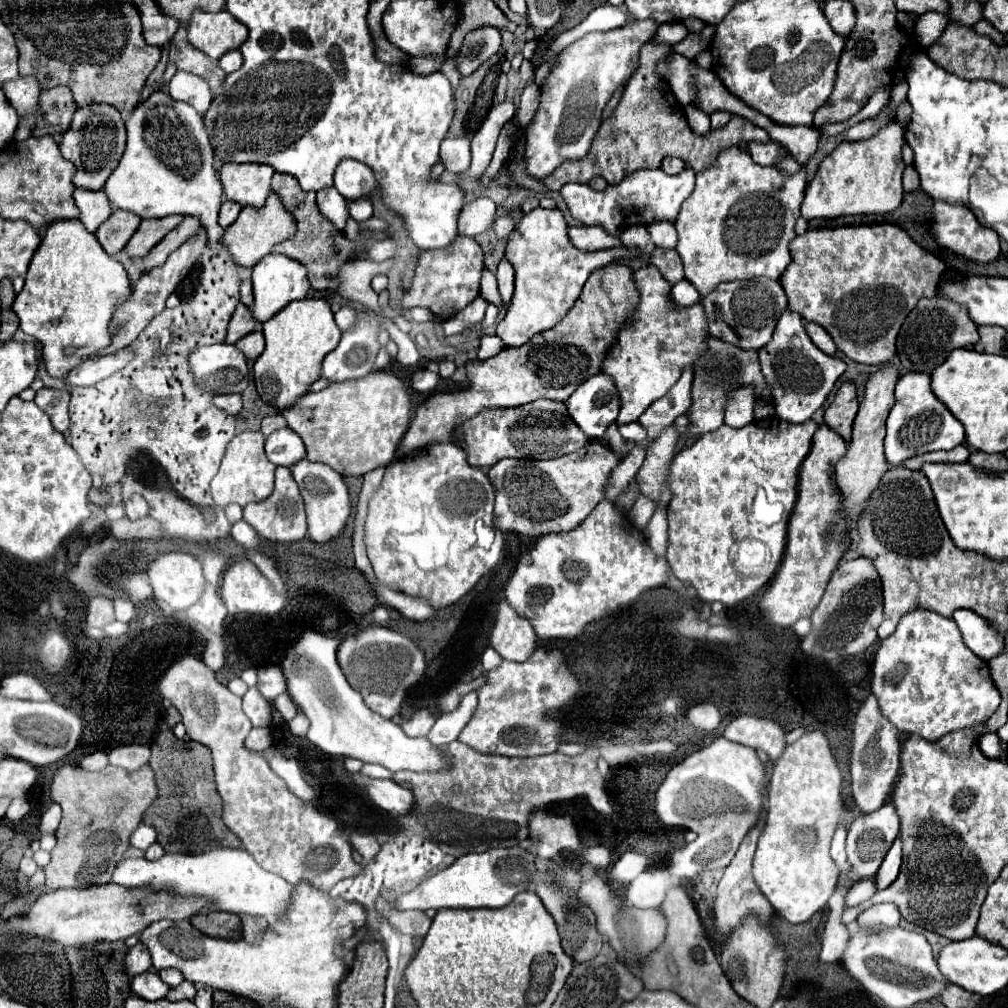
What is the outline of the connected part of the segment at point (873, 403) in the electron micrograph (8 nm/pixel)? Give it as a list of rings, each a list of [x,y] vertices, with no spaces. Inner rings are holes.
[[[886,365],[884,369],[870,375],[864,391],[864,401],[860,403],[858,415],[854,419],[854,431],[852,441],[848,445],[848,453],[838,461],[836,465],[836,485],[840,493],[844,495],[844,509],[850,513],[852,523],[862,513],[866,499],[876,489],[880,477],[888,471],[888,461],[884,457],[884,435],[886,435],[886,417],[890,409],[894,407],[894,385],[898,383],[898,369],[892,365]]]

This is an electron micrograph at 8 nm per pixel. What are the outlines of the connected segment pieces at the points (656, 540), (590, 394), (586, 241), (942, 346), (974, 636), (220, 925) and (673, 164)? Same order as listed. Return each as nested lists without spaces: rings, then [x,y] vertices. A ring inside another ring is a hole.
[[[656,509],[656,513],[652,515],[650,523],[644,529],[644,535],[646,535],[648,545],[654,549],[654,553],[664,557],[666,545],[668,545],[668,521],[666,521],[664,509]]]
[[[604,373],[590,377],[572,393],[572,397],[568,397],[566,409],[572,421],[588,437],[602,437],[606,427],[616,421],[620,411],[620,399],[614,381]]]
[[[582,225],[582,227],[570,227],[568,229],[570,241],[578,245],[580,251],[600,251],[600,249],[610,249],[610,247],[620,247],[620,239],[610,237],[602,227],[598,225]]]
[[[932,297],[932,299],[920,299],[916,309],[910,311],[906,317],[900,333],[898,333],[898,357],[900,363],[908,371],[922,371],[922,373],[932,373],[938,365],[946,361],[946,357],[960,347],[974,345],[980,339],[978,327],[974,321],[970,321],[968,309],[956,301],[942,299],[942,297]]]
[[[970,609],[954,611],[954,621],[958,623],[964,643],[984,661],[994,659],[1004,649],[1004,639],[998,637],[996,627]]]
[[[210,911],[210,913],[198,913],[190,917],[192,925],[218,939],[240,939],[242,937],[242,923],[238,915],[232,913],[222,913],[222,911]]]
[[[666,157],[664,161],[662,161],[662,171],[664,173],[668,173],[668,175],[678,175],[682,169],[684,169],[686,165],[684,165],[684,161],[682,159],[676,159],[676,157]]]

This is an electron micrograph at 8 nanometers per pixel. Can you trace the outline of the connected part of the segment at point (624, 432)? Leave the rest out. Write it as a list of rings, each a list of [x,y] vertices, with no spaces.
[[[626,423],[620,427],[620,435],[626,439],[626,441],[632,441],[632,443],[638,443],[646,437],[646,431],[638,425],[638,423]]]

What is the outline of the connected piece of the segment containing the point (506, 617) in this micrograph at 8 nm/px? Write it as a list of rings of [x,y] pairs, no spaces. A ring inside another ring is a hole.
[[[506,599],[496,601],[496,621],[490,633],[490,645],[508,661],[526,661],[536,649],[536,633]]]

